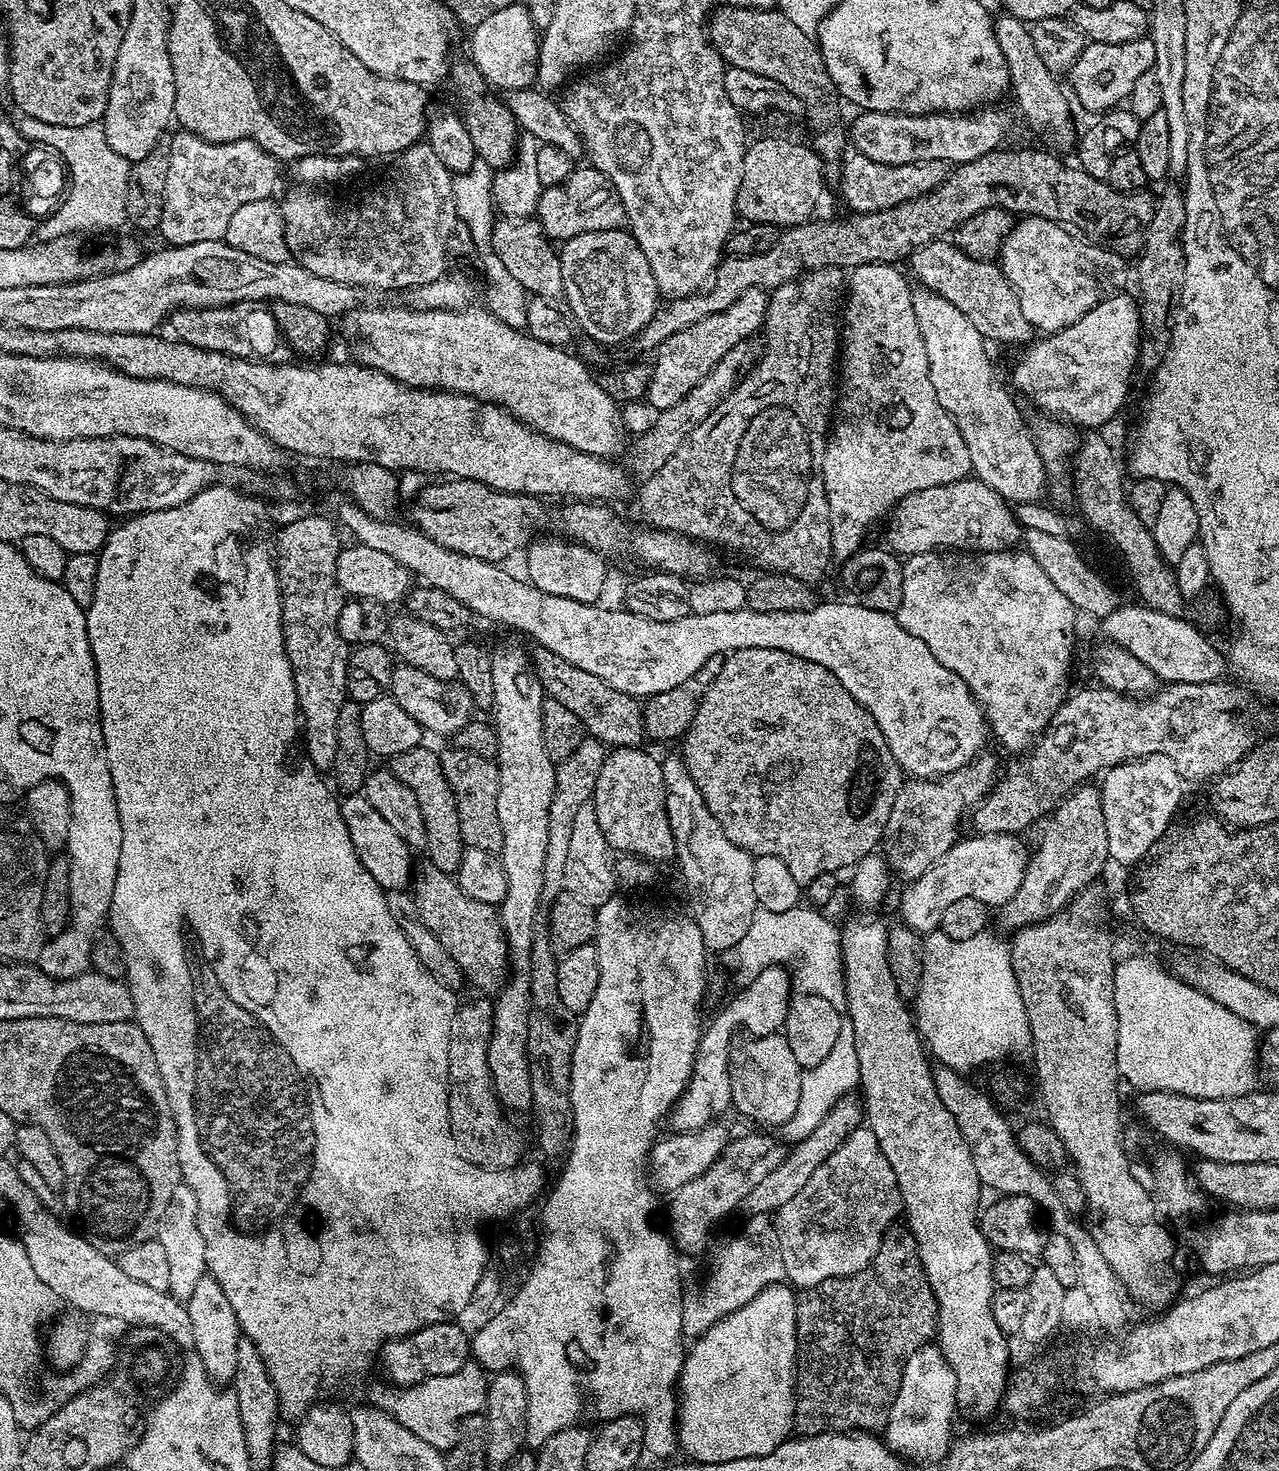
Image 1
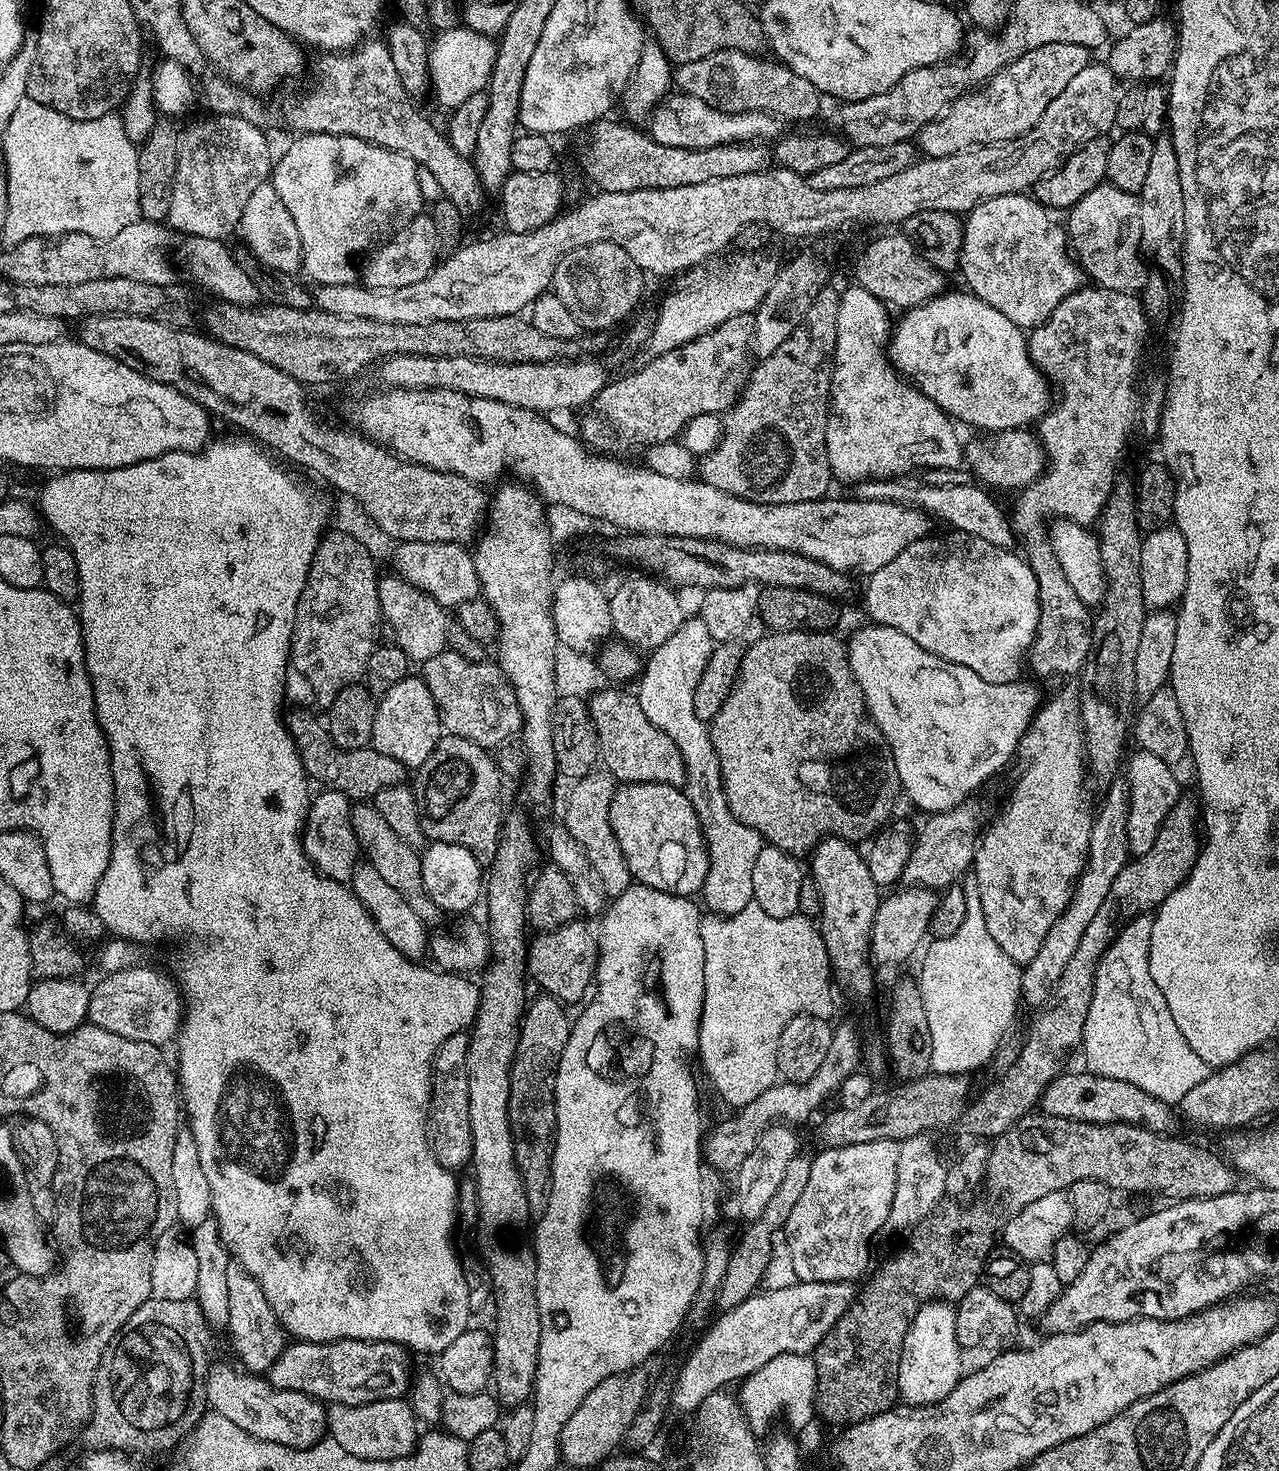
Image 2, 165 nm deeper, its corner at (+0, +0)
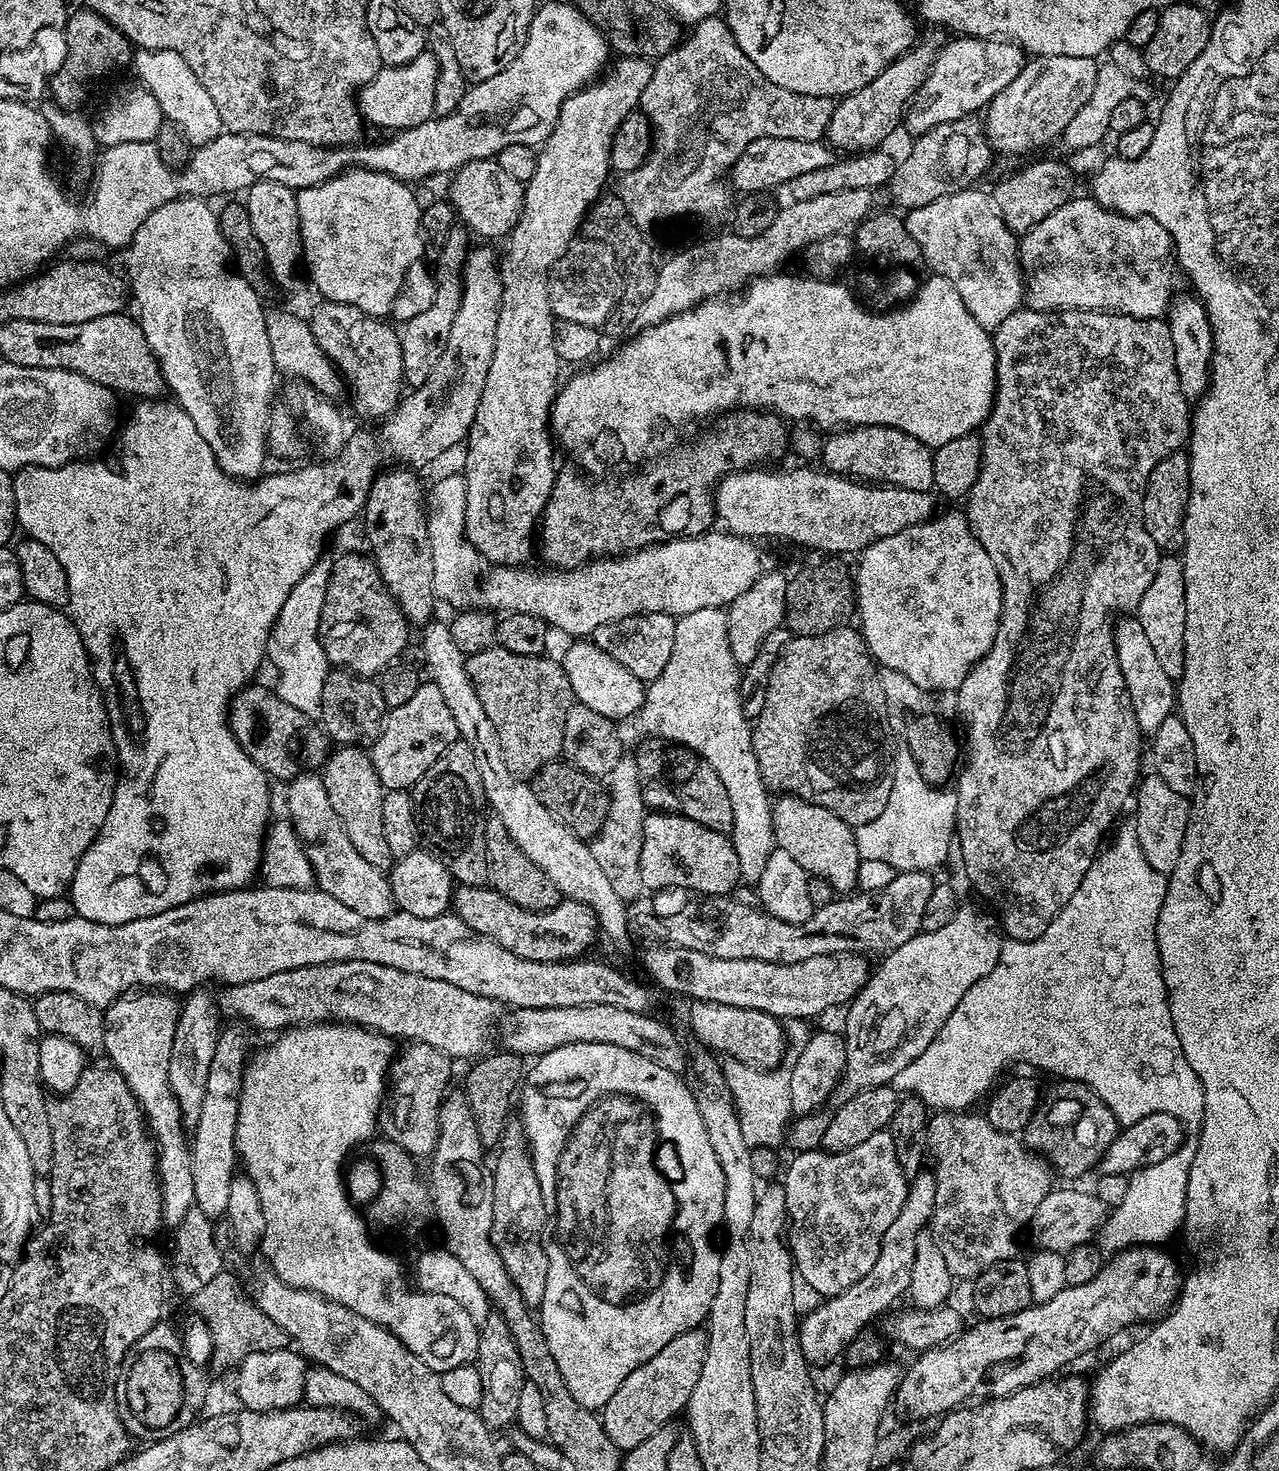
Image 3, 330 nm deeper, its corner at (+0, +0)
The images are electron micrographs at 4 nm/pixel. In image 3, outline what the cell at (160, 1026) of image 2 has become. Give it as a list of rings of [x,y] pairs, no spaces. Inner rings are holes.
[[[332,960],[329,964],[302,966],[298,970],[270,974],[270,978],[258,978],[258,982],[230,984],[221,987],[219,991],[218,1007],[221,1017],[233,1016],[236,1019],[233,1021],[253,1024],[264,1032],[272,1032],[268,1034],[306,1024],[343,1022],[378,1031],[383,1036],[401,1036],[404,1042],[434,1046],[442,1054],[457,1061],[471,1061],[485,1055],[502,1016],[501,1005],[495,1000],[470,994],[458,986],[450,986],[450,982],[438,982],[438,978],[422,978],[422,974],[410,974],[406,970],[394,970],[394,966],[382,966],[382,962],[365,960]]]

